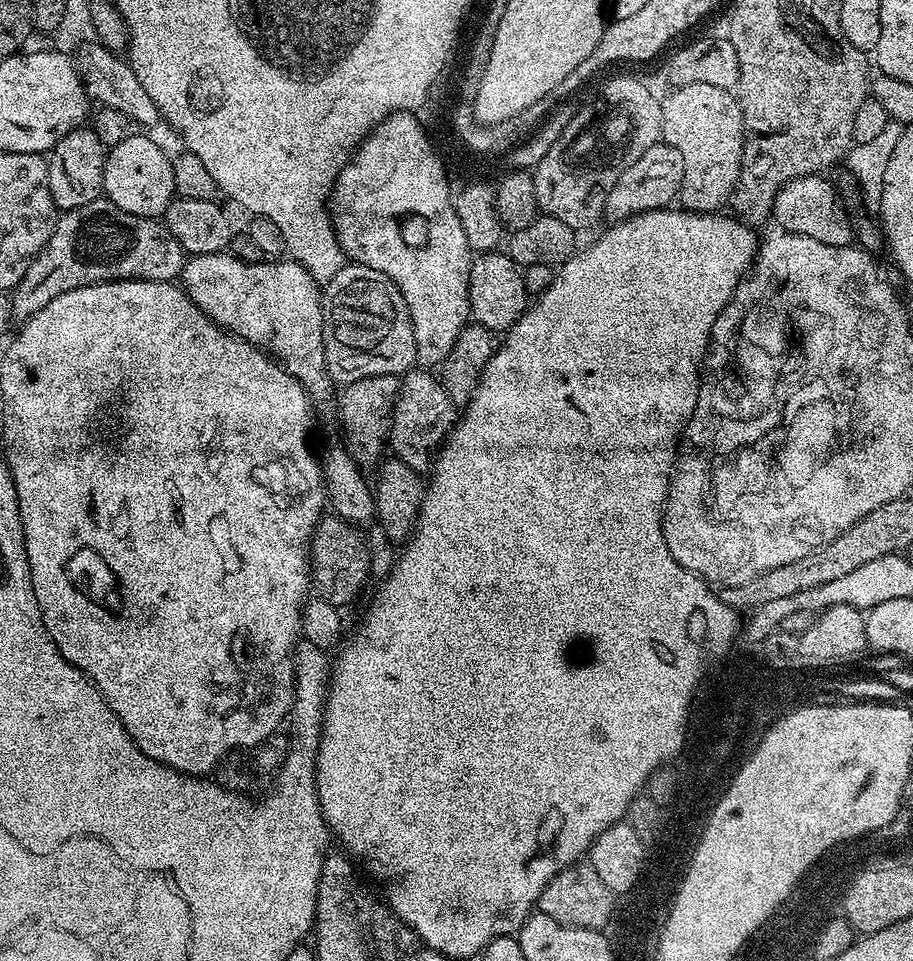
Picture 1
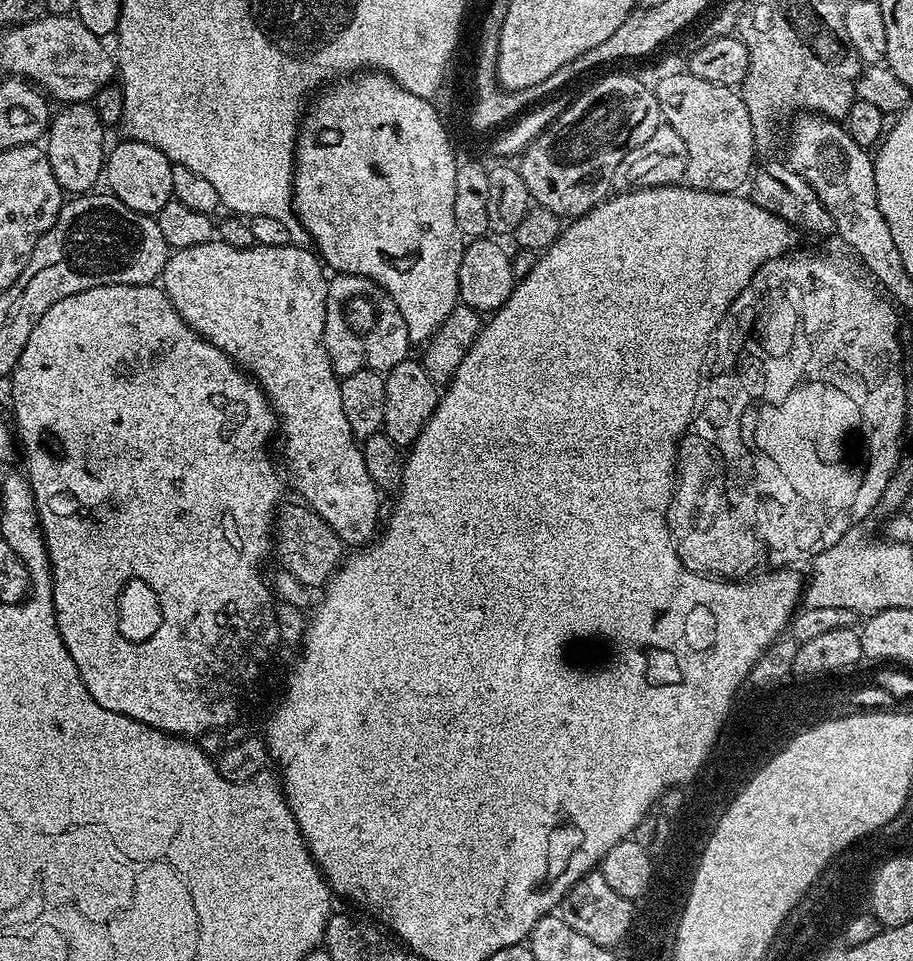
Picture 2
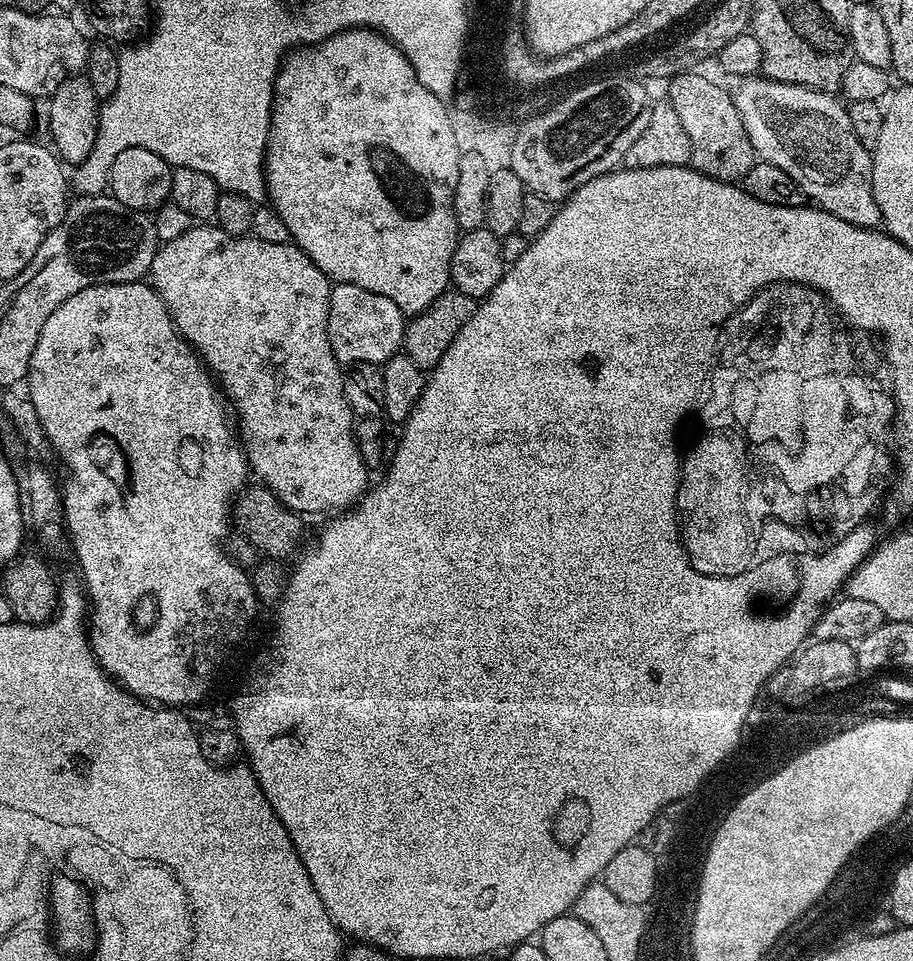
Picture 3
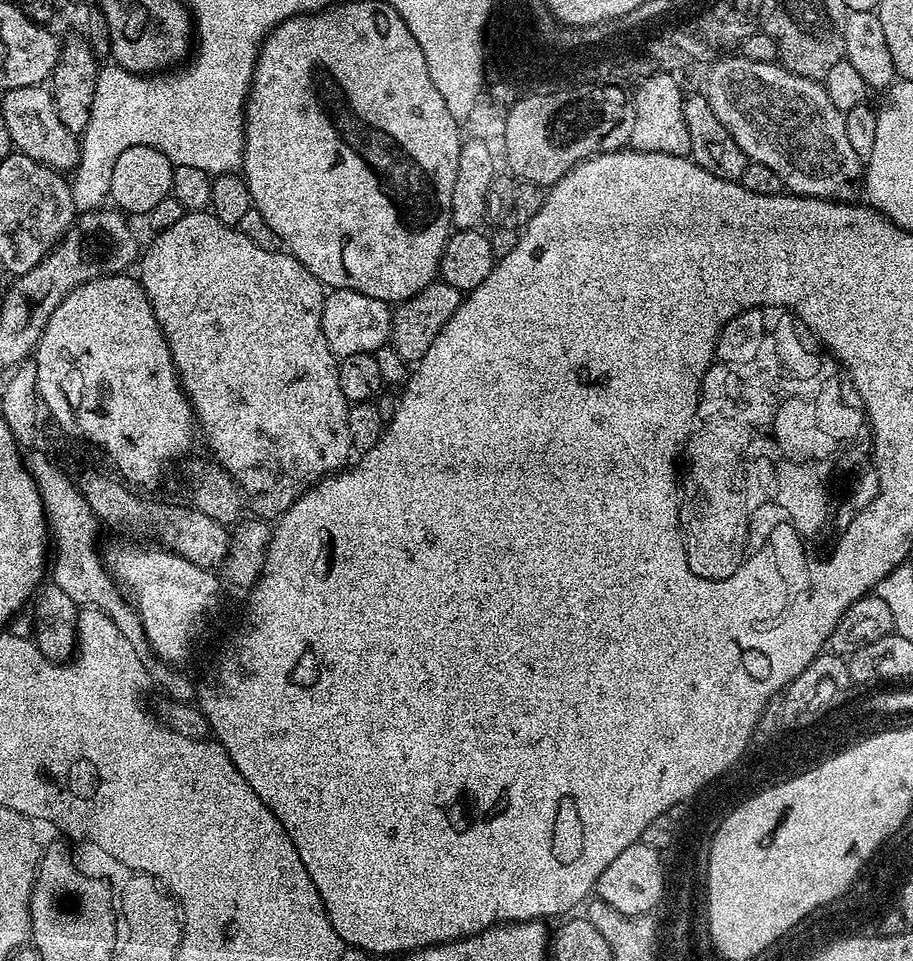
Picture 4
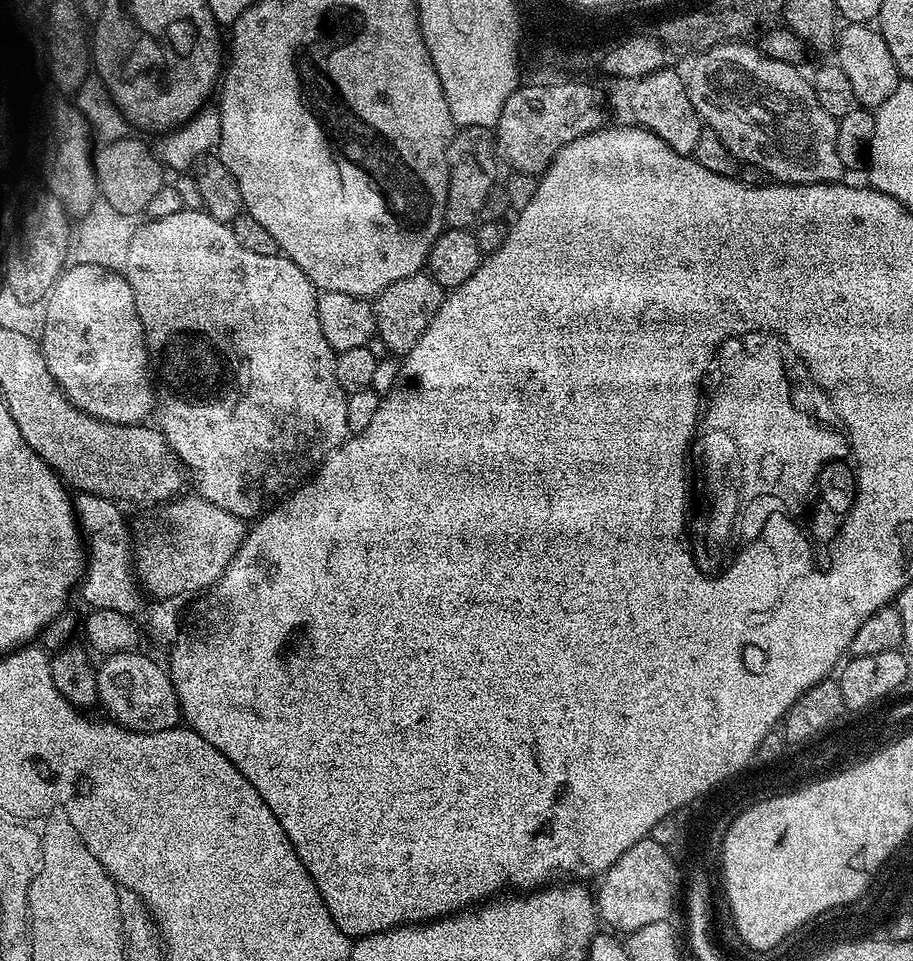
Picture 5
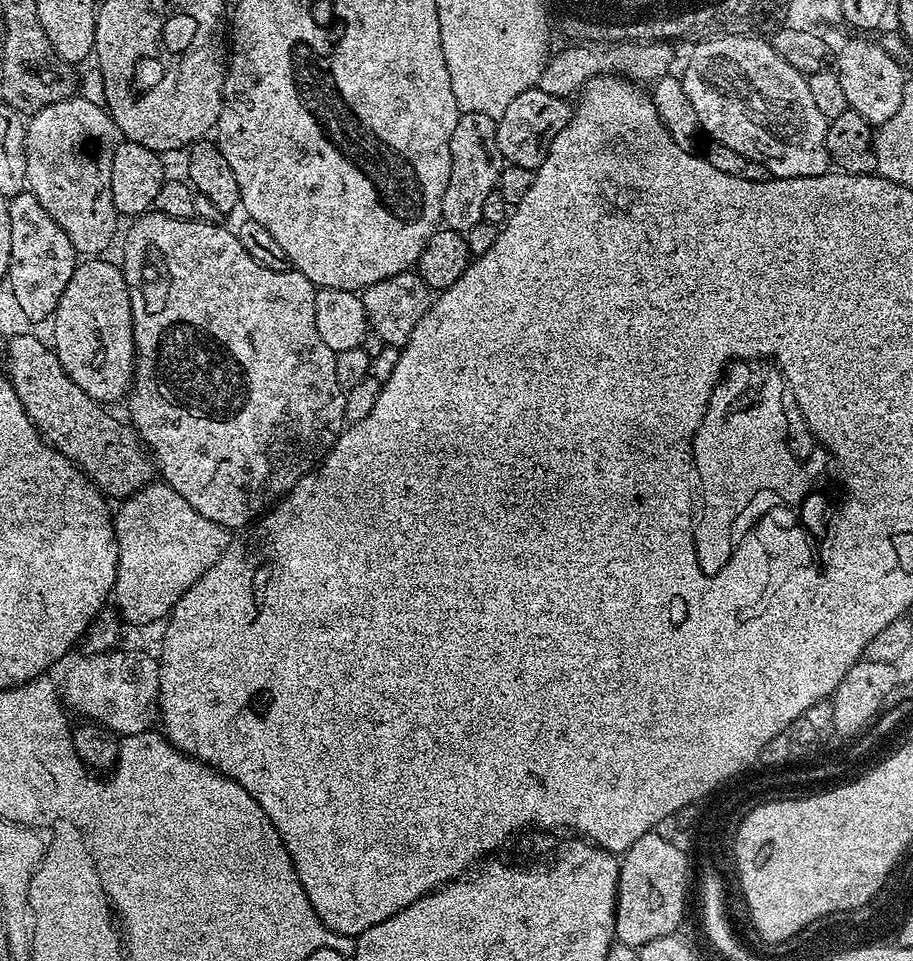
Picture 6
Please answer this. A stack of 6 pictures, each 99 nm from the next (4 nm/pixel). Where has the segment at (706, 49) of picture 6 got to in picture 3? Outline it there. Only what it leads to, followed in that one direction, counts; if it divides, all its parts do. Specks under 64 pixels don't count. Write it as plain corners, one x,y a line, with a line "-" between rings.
763,74
741,79
737,84
740,85
734,88
734,99
738,118
746,128
746,138
750,138
750,146
757,157
763,163
778,166
782,174
796,183
801,197
808,199
809,196
812,199
809,201
815,207
859,228
879,229
882,221
872,189
872,153
869,148
862,146
862,142
858,142
850,126
847,107
839,99
836,101
835,95
806,86
769,80

